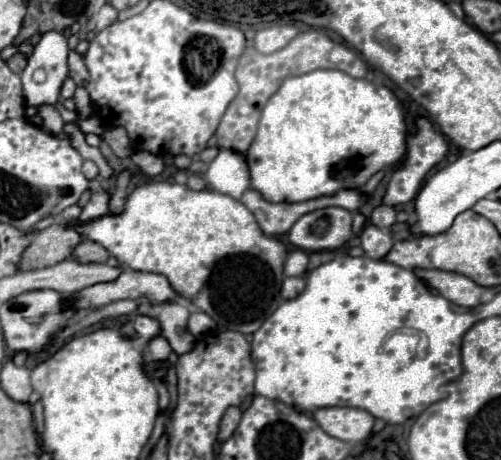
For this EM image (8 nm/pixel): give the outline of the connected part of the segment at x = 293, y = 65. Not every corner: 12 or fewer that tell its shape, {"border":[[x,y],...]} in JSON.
{"border":[[317,28],[287,48],[247,48],[239,94],[215,134],[245,154],[265,102],[289,76],[319,68],[365,78],[365,60]]}

